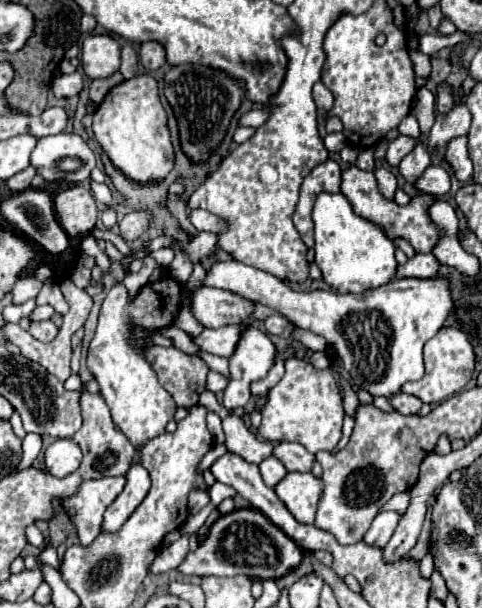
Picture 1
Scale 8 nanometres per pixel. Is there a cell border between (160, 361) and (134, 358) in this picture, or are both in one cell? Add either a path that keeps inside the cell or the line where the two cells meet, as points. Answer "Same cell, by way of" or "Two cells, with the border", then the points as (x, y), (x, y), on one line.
Two cells, with the border (146, 346), (145, 355), (148, 359), (148, 362), (150, 363), (153, 376)

